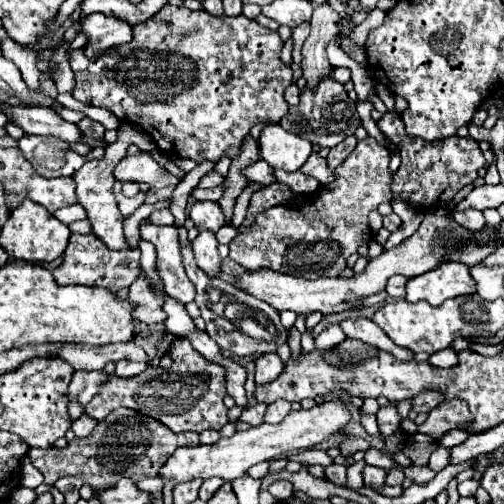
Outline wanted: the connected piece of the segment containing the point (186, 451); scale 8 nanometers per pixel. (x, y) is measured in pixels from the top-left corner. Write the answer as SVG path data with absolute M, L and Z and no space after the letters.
M326 401L324 405L314 405L308 411L304 411L304 409L290 411L288 417L278 425L262 423L258 427L238 431L230 439L220 439L214 445L178 447L176 453L160 469L158 477L164 483L172 481L174 485L186 483L192 479L210 479L210 477L234 481L234 479L246 475L246 471L260 461L280 459L284 455L288 455L288 451L296 451L296 449L302 451L302 449L310 449L310 447L322 443L324 439L328 439L328 435L342 431L342 427L348 423L348 419L350 419L350 413L348 413L346 405L340 401Z

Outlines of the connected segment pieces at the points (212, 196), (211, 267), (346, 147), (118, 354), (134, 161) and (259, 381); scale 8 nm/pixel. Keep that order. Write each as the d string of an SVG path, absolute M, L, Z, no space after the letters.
M218 185L214 189L200 189L200 187L196 187L192 191L192 197L196 201L218 201L222 197L222 185Z
M202 231L194 241L194 255L196 255L196 263L198 267L210 277L216 279L220 275L220 255L218 255L218 241L214 237L214 233L210 231Z
M350 135L342 143L338 143L336 147L332 147L330 153L328 153L328 165L330 165L330 169L336 169L352 153L352 149L356 147L356 143L358 143L356 135Z
M118 343L118 345L104 345L104 347L92 347L92 345L62 345L58 351L58 357L64 357L74 369L104 369L108 361L148 361L146 353L136 347L134 343Z
M140 151L138 155L126 157L122 159L116 169L114 175L118 181L136 181L136 183L148 183L152 189L160 189L160 187L168 187L168 185L178 185L180 179L174 177L172 173L168 173L166 169L162 169L148 153Z
M266 353L256 359L256 385L266 385L278 377L282 371L282 361L278 353Z

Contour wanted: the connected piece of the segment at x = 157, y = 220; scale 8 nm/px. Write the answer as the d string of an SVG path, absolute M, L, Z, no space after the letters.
M158 209L158 211L154 211L154 213L148 217L148 221L150 221L152 225L174 225L174 217L172 217L170 209Z

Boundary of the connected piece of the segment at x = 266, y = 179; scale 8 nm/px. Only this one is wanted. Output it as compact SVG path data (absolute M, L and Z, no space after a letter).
M260 159L258 163L246 167L244 175L246 175L248 181L256 181L256 183L262 183L262 185L272 185L276 181L274 169L264 159Z

